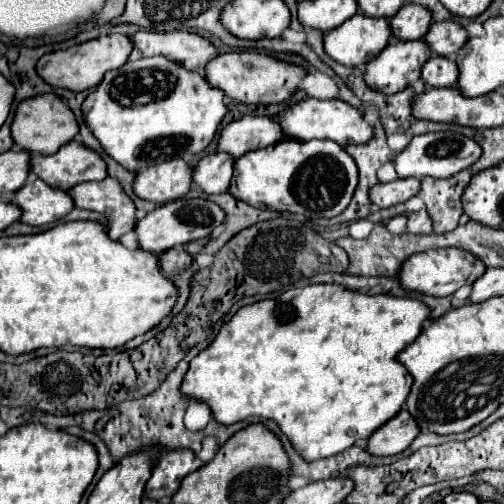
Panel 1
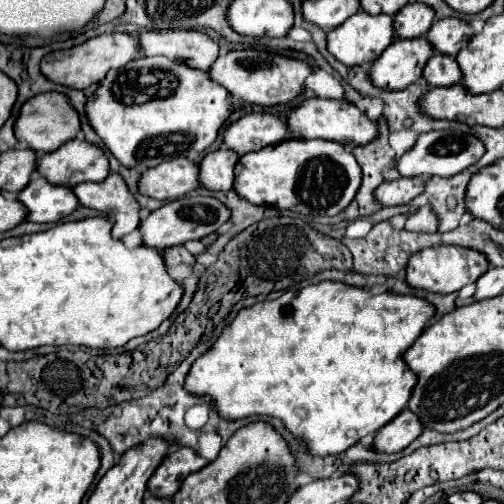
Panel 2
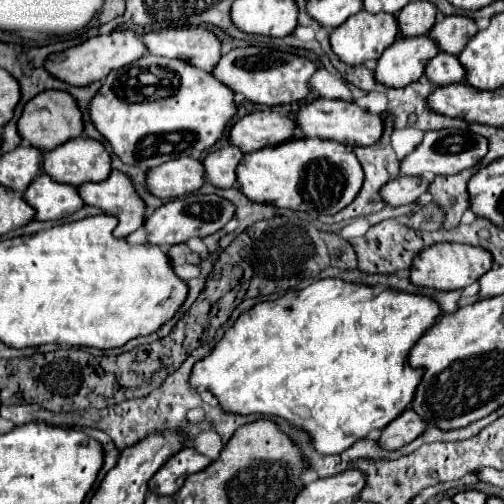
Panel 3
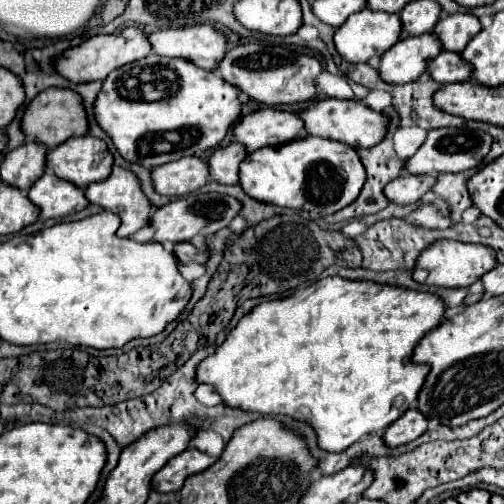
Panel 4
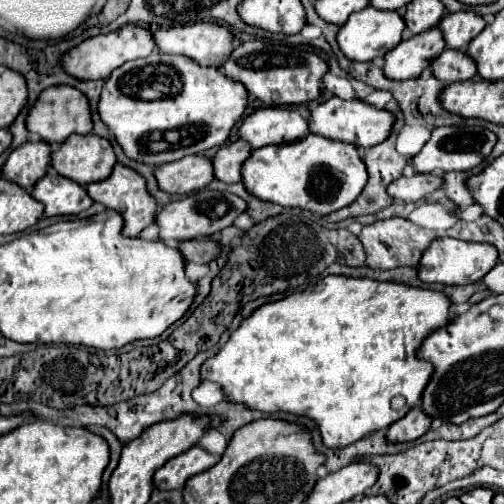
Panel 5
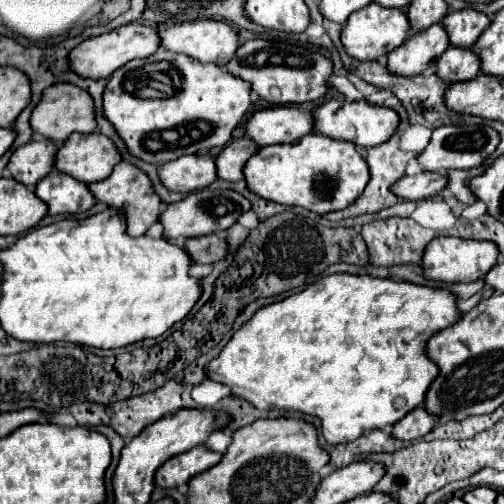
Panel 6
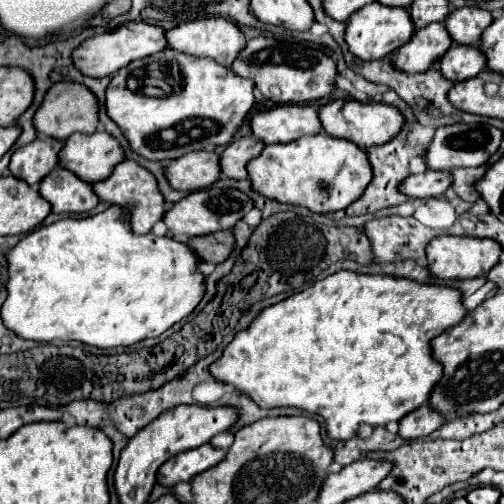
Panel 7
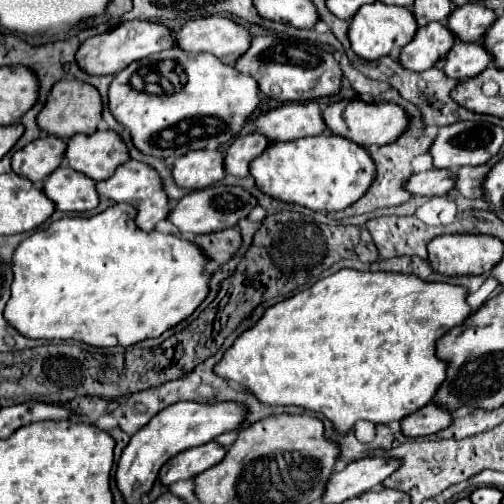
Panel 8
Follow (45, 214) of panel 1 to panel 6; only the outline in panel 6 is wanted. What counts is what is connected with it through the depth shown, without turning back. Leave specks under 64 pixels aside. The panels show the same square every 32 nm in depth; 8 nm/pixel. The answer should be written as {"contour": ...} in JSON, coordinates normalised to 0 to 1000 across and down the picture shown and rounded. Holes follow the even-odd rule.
{"contour":[[[99,337],[71,369],[71,389],[91,401],[95,425],[155,425],[187,409],[187,389],[175,381],[175,369],[159,365],[135,345]]]}

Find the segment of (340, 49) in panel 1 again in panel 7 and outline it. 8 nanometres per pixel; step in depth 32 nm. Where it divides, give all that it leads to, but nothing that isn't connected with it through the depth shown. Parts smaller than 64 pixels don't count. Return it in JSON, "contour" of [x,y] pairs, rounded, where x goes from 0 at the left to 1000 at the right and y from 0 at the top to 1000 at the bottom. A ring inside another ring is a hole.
{"contour":[[[734,4],[730,12],[702,24],[687,48],[683,79],[690,87],[690,99],[714,115],[714,119],[754,119],[762,111],[774,111],[782,99],[790,99],[798,87],[813,79],[821,63],[821,48],[813,28],[802,16],[774,16],[750,4]]]}

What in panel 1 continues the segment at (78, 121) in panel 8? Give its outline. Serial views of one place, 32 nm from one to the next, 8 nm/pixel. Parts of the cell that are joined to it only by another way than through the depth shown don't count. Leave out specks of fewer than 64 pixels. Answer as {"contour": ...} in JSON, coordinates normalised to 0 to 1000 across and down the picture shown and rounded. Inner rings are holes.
{"contour":[[[83,187],[83,190],[67,190],[36,206],[24,250],[20,250],[20,266],[36,294],[60,306],[91,310],[91,306],[111,302],[119,290],[135,286],[139,278],[147,278],[155,266],[155,246],[151,246],[143,218],[123,194],[115,194],[111,187]]]}

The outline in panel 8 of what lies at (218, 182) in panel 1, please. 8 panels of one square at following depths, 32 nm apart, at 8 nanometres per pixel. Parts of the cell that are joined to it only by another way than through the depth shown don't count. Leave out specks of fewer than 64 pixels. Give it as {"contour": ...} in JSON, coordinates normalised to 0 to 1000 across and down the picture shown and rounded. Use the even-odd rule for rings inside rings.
{"contour":[[[492,266],[480,274],[468,274],[456,294],[444,302],[444,341],[484,353],[492,349],[492,325],[512,313],[524,294],[532,290],[532,278],[516,266]]]}

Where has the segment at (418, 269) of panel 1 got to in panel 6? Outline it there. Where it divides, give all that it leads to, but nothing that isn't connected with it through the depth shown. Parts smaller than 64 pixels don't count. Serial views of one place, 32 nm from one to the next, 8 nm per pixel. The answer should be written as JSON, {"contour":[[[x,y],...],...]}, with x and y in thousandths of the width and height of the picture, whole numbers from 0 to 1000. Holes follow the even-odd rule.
{"contour":[[[861,472],[837,516],[837,540],[845,556],[869,556],[869,560],[940,560],[948,552],[960,552],[968,536],[988,516],[988,492],[980,480],[948,480],[948,476],[917,476],[917,472]]]}

